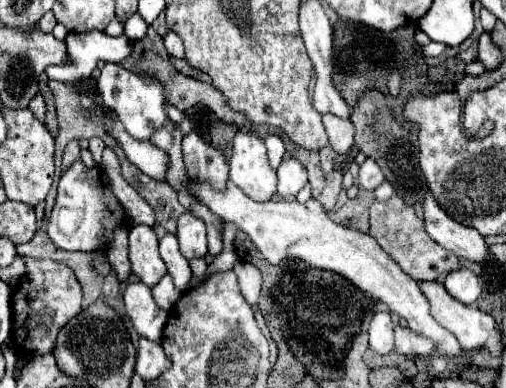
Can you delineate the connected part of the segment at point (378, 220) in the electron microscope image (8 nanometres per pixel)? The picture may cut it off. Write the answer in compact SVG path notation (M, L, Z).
M397 195L383 203L375 201L371 205L371 237L375 237L383 251L387 251L387 255L391 255L391 259L395 259L399 267L417 281L437 281L461 267L459 259L451 251L439 247L439 243L427 235L425 223L415 215L413 207Z

